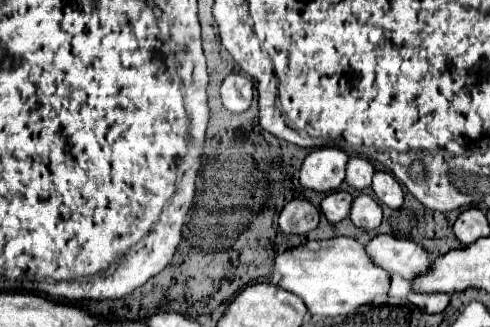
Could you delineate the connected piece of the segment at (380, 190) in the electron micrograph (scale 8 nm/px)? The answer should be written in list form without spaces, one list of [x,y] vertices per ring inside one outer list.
[[[376,172],[372,178],[372,190],[380,202],[390,208],[400,208],[404,202],[404,192],[400,184],[388,172]]]

